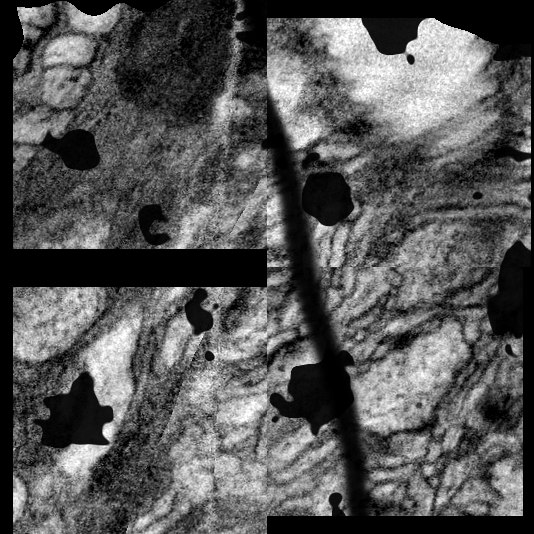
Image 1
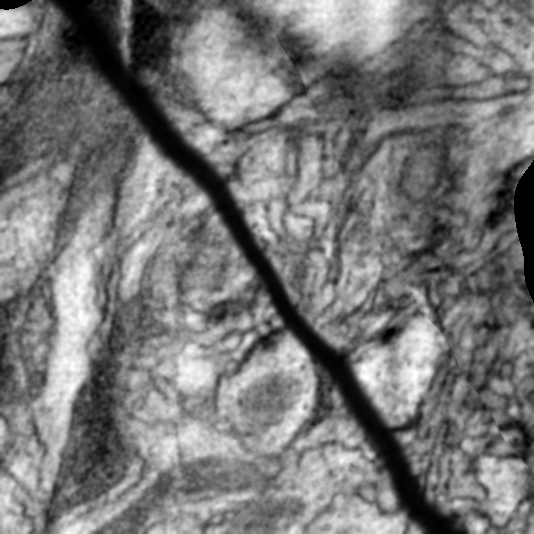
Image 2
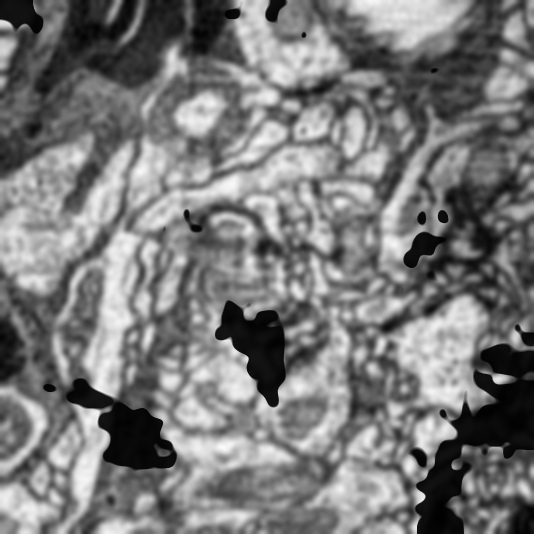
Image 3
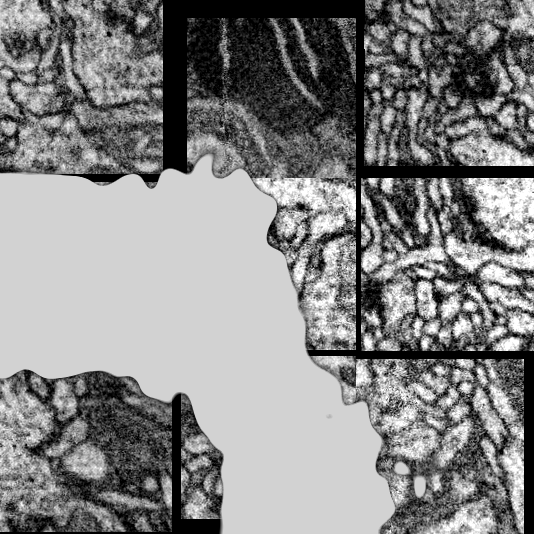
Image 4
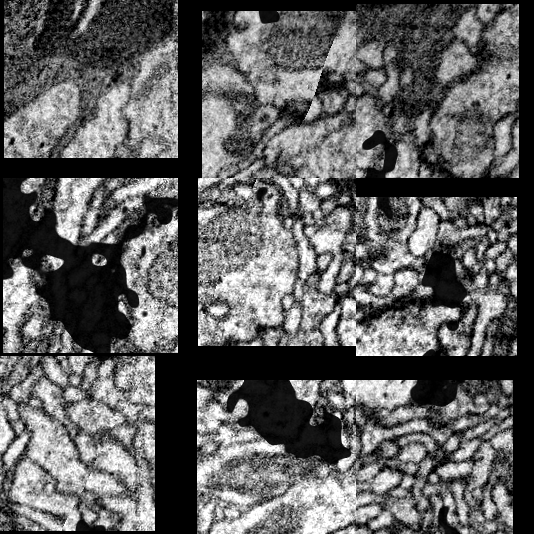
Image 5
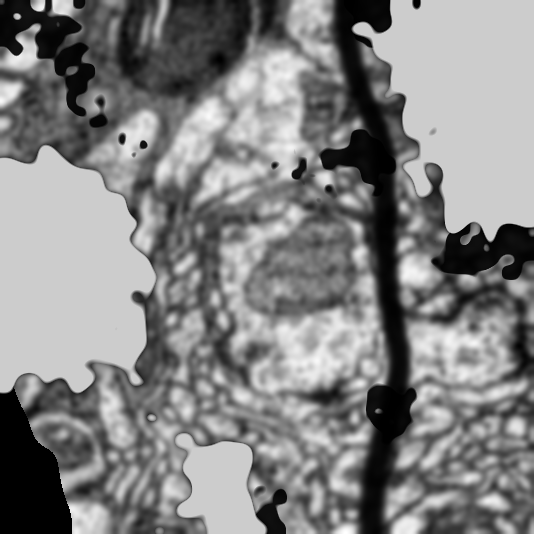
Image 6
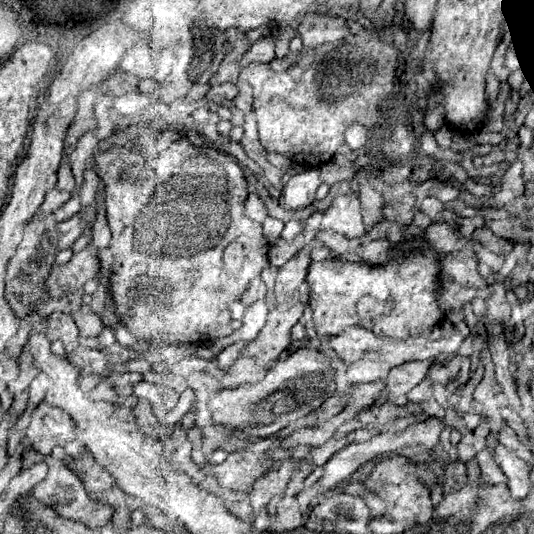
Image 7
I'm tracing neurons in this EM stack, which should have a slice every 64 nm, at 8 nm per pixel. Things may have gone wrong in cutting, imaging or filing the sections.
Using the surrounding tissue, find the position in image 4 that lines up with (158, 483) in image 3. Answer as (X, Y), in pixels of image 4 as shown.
(447, 507)

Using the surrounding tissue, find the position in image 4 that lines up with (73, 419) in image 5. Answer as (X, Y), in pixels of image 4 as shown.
(448, 447)

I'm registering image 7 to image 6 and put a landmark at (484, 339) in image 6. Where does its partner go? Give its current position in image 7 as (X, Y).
(408, 288)

